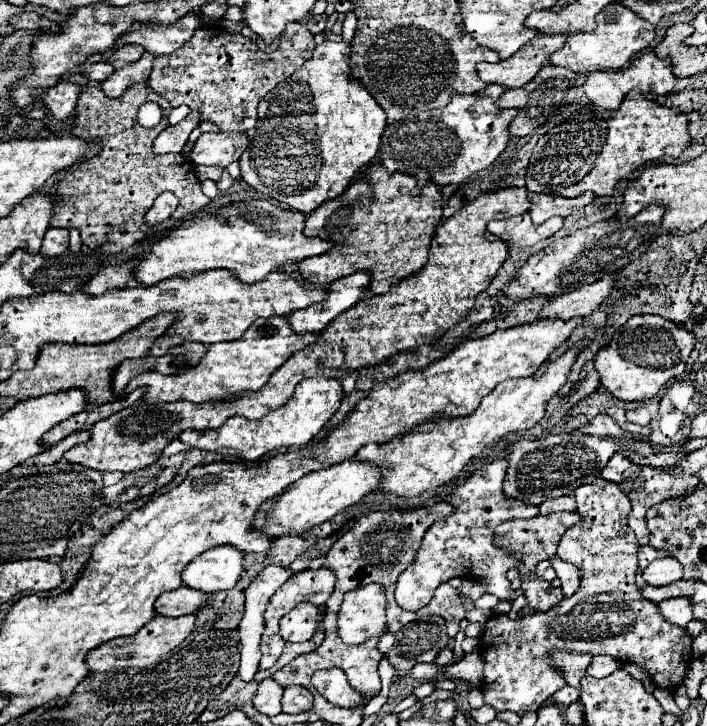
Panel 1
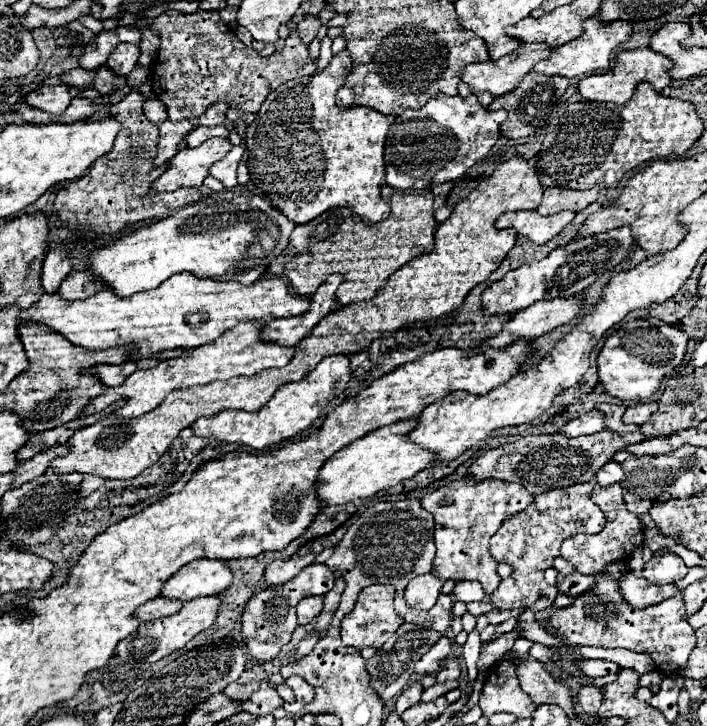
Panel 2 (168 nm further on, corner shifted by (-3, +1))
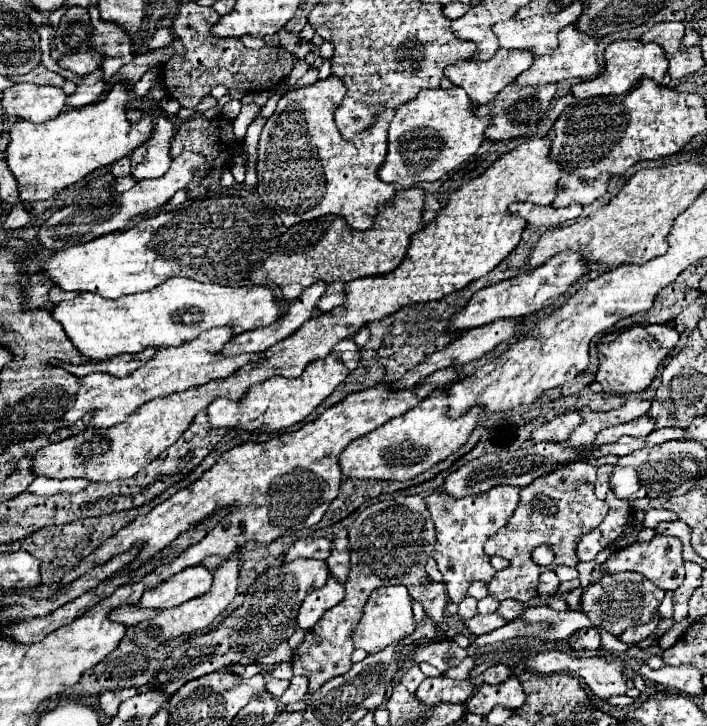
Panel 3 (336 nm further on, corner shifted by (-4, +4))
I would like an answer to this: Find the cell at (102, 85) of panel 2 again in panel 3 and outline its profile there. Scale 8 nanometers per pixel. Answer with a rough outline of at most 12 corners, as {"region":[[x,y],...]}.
{"region":[[102,71],[84,77],[74,95],[70,107],[96,103],[104,93]]}

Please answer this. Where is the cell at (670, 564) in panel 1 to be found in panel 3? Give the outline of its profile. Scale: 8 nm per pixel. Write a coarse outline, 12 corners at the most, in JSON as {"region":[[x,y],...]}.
{"region":[[656,535],[620,549],[606,573],[636,571],[660,589],[684,581],[682,543]]}

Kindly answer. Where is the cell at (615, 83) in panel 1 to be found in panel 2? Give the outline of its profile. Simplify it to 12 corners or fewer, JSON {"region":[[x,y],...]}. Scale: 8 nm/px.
{"region":[[651,48],[579,82],[585,100],[625,104],[639,82],[661,92],[673,62]]}

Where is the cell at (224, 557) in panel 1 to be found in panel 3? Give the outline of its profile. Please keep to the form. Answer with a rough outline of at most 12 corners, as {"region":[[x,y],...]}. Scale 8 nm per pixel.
{"region":[[204,565],[172,575],[148,589],[138,605],[170,609],[208,593],[212,571]]}

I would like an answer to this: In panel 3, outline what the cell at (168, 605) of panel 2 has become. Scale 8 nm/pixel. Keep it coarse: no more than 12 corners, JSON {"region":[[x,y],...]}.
{"region":[[122,605],[110,613],[110,619],[136,625],[154,619],[160,609],[140,605]]}

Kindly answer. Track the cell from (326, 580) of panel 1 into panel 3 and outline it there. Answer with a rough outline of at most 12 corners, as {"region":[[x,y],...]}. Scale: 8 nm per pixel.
{"region":[[326,561],[264,571],[216,629],[162,663],[152,685],[232,663],[290,661],[296,613],[328,576]]}

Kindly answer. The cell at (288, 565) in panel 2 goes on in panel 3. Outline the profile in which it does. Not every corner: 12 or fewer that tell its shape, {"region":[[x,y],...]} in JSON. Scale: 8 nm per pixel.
{"region":[[322,537],[298,539],[284,563],[328,559],[332,543]]}

